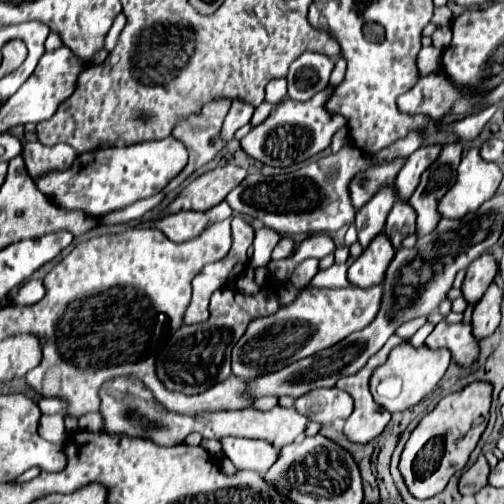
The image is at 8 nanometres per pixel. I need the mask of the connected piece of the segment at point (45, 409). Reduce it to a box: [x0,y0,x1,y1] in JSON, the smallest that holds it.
[40,398,68,414]

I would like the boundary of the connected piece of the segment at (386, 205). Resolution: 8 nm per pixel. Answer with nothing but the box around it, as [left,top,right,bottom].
[356,188,396,248]

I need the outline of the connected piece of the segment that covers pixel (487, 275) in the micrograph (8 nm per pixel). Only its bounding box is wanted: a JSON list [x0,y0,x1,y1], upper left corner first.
[462,254,498,306]

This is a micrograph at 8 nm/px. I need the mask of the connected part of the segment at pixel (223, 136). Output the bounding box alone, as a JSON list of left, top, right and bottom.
[218,100,254,144]

